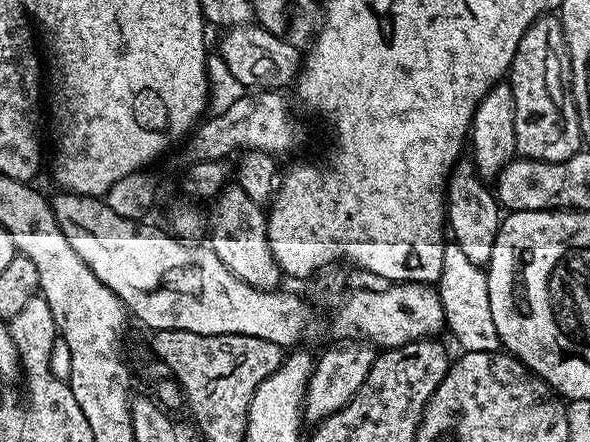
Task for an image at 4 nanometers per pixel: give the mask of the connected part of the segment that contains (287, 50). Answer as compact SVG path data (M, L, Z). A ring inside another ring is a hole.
M256 22L230 28L222 36L225 37L219 54L227 62L227 70L239 78L246 90L285 90L296 81L303 64L302 49L283 42L283 38L275 38L275 34L263 30Z

